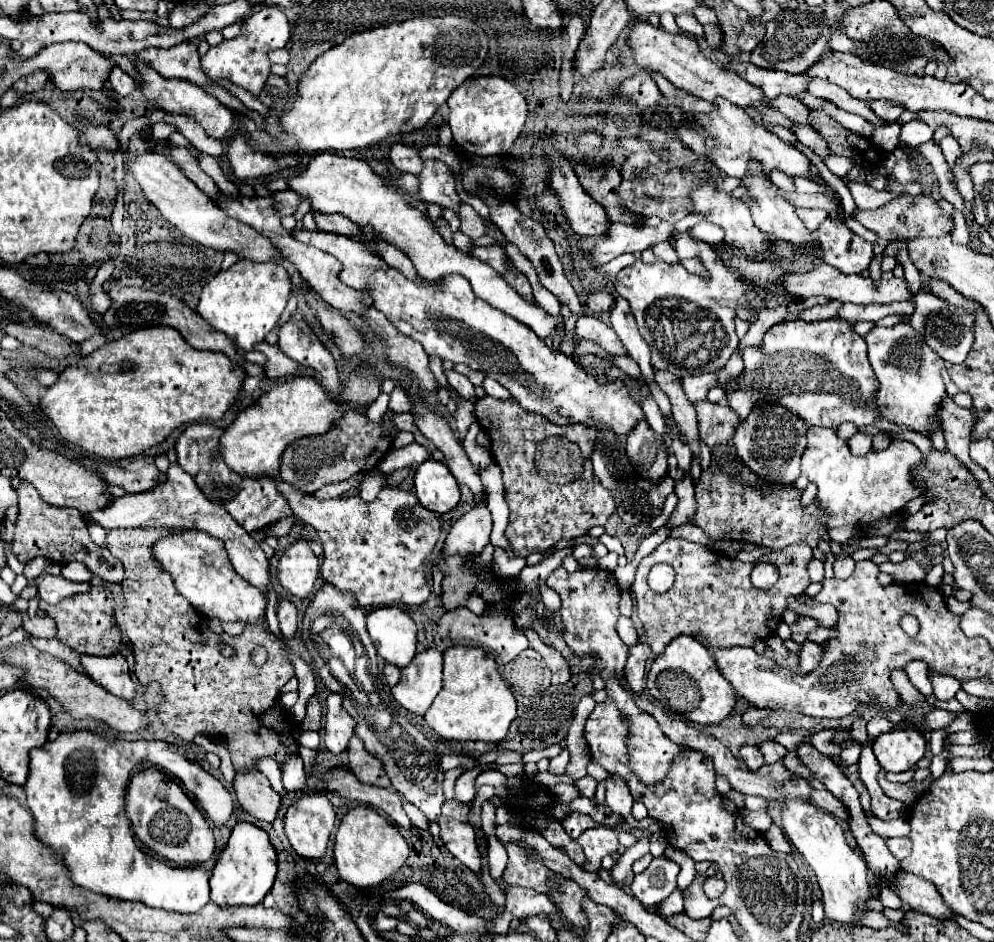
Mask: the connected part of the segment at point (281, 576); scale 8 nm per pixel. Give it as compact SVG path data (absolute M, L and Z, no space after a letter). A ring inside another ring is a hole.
M299 537L277 565L277 581L285 591L303 599L313 591L313 583L319 577L319 559L311 549L311 541Z

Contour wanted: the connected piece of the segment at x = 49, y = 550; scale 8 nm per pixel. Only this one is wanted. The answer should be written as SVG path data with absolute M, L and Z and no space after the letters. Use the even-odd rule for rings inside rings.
M27 479L19 481L17 503L19 503L19 515L15 521L13 553L21 563L27 563L39 555L51 559L53 563L63 563L63 565L71 561L81 561L87 569L91 569L93 575L105 581L111 583L123 581L123 565L119 565L119 559L115 559L109 553L109 549L101 549L93 543L87 525L83 525L81 513L75 513L75 509L51 509L51 505L43 505L39 493L35 493L35 487Z

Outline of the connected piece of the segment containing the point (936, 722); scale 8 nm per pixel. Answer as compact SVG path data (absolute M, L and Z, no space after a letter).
M943 709L931 711L931 713L927 715L927 729L929 729L929 731L933 731L933 729L945 729L955 717L957 717L957 713L943 711Z

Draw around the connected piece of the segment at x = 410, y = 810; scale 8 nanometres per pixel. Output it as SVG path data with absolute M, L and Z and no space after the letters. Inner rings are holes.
M401 796L403 808L411 819L412 823L419 827L419 829L426 830L429 828L429 820L423 815L423 813L414 807L411 803L409 803L403 796Z

